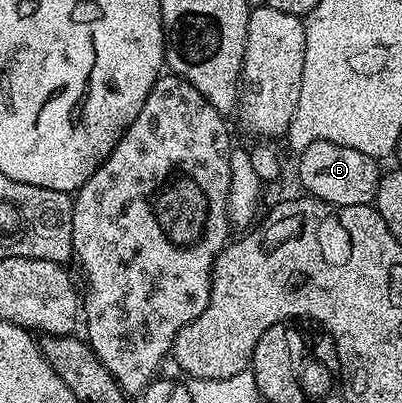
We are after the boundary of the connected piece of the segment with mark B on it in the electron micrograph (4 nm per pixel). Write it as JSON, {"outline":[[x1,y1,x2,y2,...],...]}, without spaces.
{"outline":[[317,140,309,148,298,151,299,182,313,198,328,202,330,206,369,206,377,196,381,177,380,163,357,152,357,148,345,148,329,140]]}

